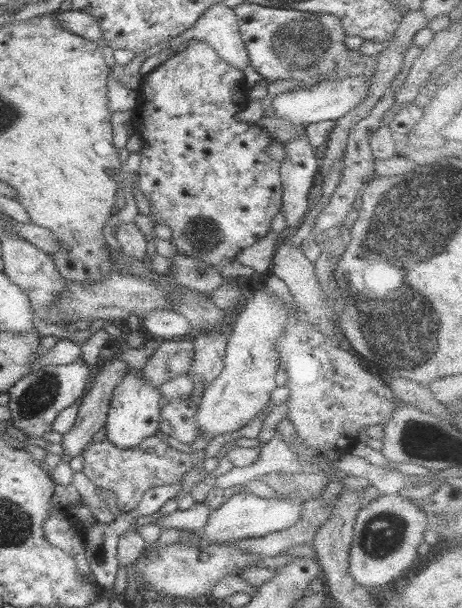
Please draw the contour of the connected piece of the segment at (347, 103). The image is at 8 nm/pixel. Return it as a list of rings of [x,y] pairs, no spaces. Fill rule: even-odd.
[[[348,77],[345,80],[335,80],[333,84],[321,82],[315,90],[298,89],[291,93],[279,93],[271,106],[277,119],[285,119],[294,125],[311,125],[326,121],[337,121],[343,118],[347,112],[351,112],[355,106],[359,106],[369,96],[369,77]]]

